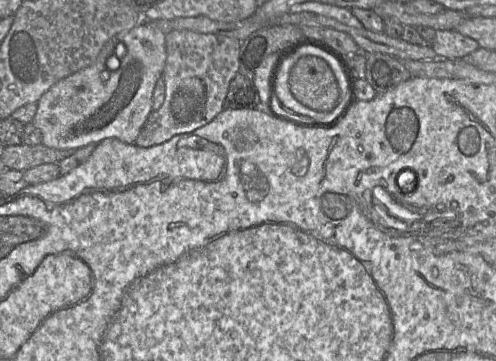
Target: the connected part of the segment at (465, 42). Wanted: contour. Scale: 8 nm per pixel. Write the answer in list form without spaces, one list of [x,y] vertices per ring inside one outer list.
[[[436,30],[435,39],[430,46],[438,59],[462,59],[480,48],[474,39],[456,30]]]

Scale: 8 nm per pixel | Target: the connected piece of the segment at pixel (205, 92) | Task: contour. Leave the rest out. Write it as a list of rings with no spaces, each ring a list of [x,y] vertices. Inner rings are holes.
[[[190,30],[167,33],[167,57],[161,75],[165,82],[165,99],[158,110],[149,114],[134,144],[139,147],[162,144],[176,135],[203,127],[221,113],[229,84],[239,72],[241,42],[222,35]]]

